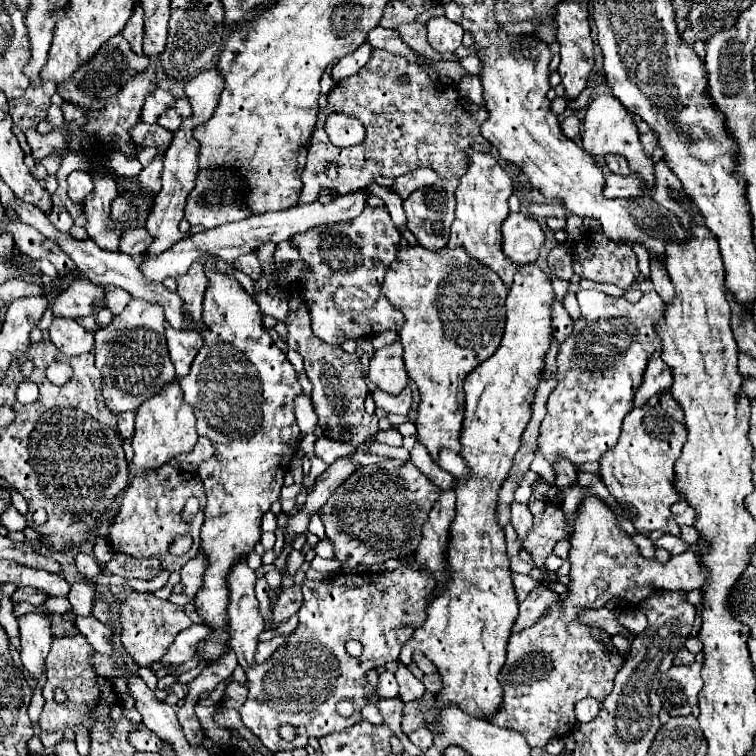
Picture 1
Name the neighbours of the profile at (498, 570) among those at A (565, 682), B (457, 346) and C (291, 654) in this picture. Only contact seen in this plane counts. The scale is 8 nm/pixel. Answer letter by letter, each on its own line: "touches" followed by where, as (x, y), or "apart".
A: touches (499, 679)
B: touches (477, 366)
C: touches (415, 630)

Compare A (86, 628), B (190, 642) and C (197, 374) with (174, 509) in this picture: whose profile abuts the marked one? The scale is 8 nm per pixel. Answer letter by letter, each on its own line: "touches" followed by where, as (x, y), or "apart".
A: apart
B: apart
C: touches (202, 509)

